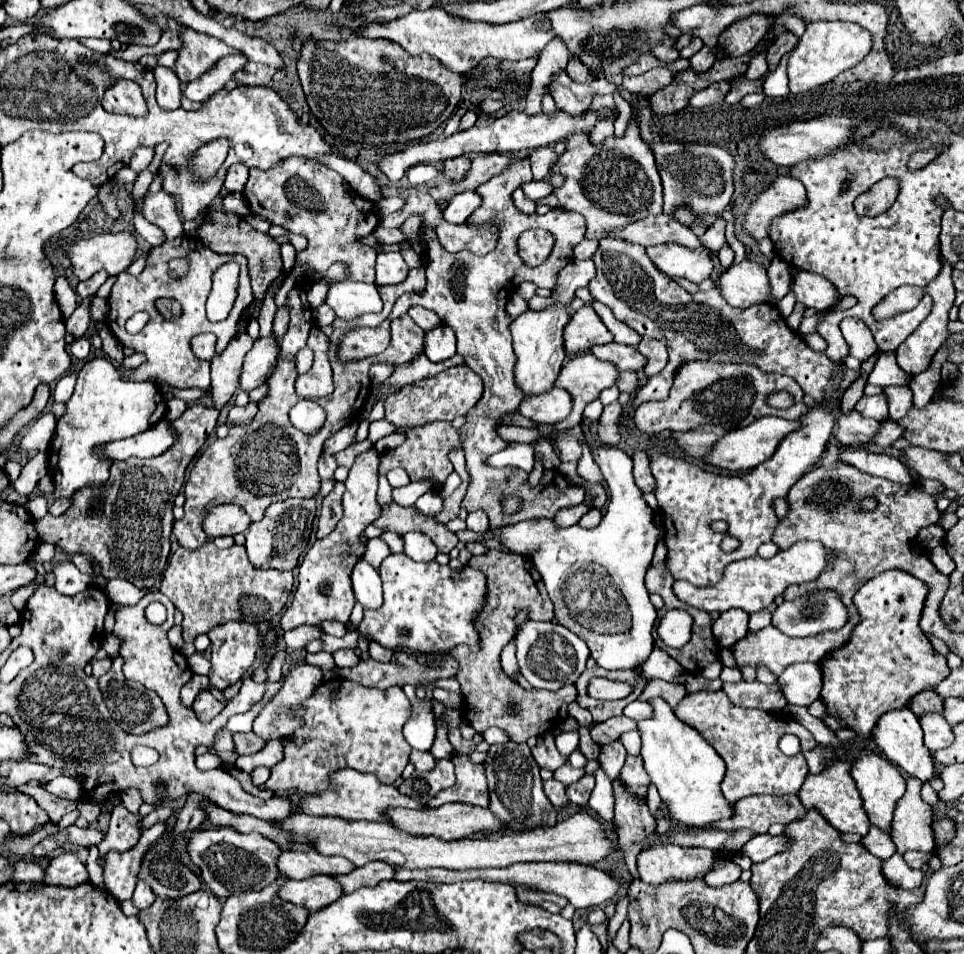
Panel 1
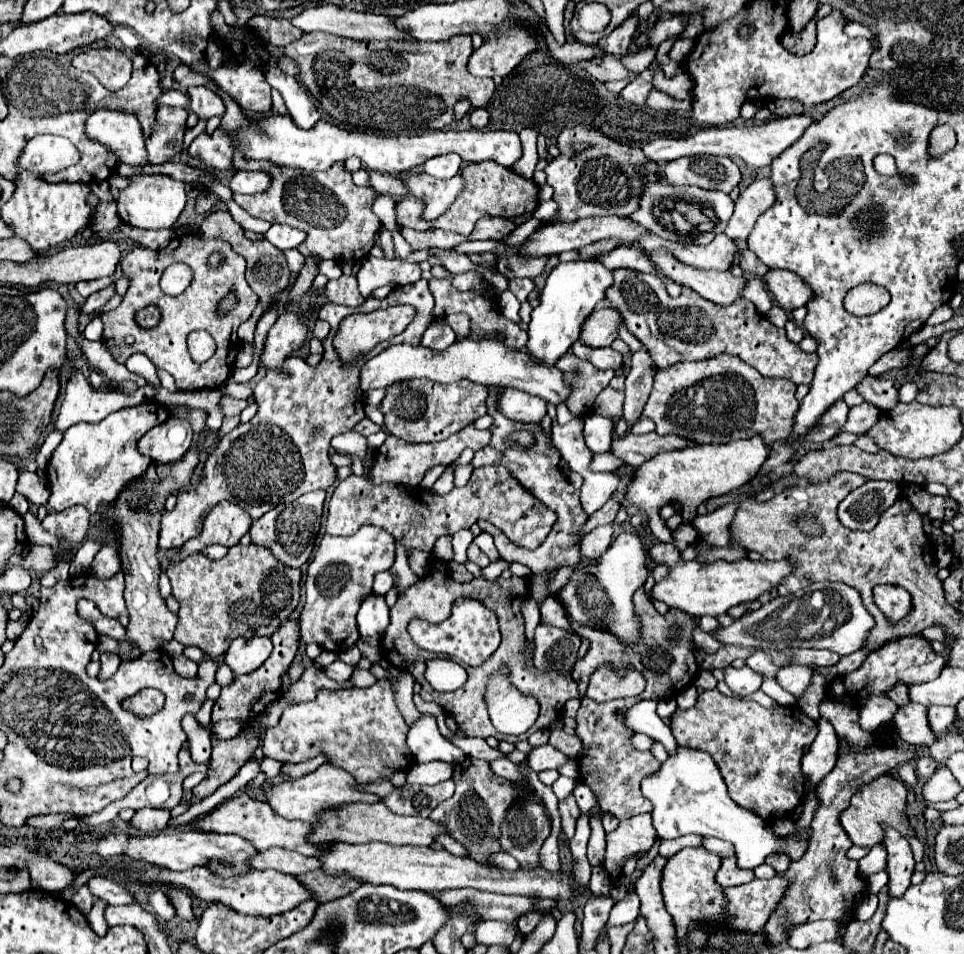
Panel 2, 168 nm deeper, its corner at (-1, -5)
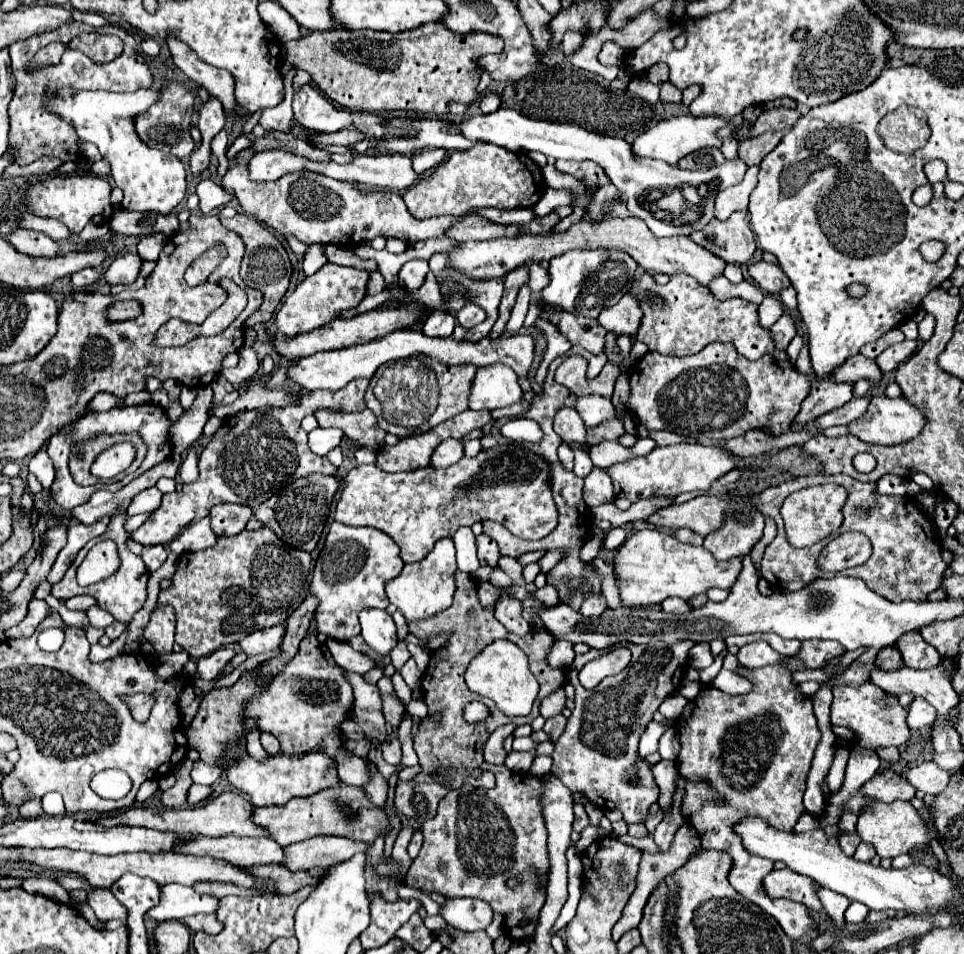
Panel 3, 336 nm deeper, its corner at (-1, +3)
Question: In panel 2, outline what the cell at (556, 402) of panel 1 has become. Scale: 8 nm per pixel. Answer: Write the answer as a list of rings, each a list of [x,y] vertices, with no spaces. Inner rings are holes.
[[[498,388],[496,408],[516,422],[540,422],[546,414],[546,402],[514,388]]]

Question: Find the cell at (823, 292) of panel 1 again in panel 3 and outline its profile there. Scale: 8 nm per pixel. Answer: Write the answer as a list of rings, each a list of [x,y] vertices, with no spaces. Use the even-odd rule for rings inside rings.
[[[762,260],[752,264],[748,268],[748,274],[764,292],[770,292],[770,294],[780,294],[784,288],[790,286],[790,280],[786,278],[786,274],[778,264],[770,264]]]

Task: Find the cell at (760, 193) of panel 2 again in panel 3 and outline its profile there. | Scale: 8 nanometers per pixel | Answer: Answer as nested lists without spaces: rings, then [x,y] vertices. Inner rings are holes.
[[[752,166],[746,170],[746,176],[740,184],[730,186],[722,190],[716,198],[716,218],[718,220],[728,220],[730,214],[734,212],[746,212],[748,210],[748,198],[750,192],[758,184],[758,166]]]

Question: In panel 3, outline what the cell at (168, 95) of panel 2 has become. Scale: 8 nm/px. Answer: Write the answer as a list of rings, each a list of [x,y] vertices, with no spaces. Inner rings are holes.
[[[62,88],[54,94],[50,104],[46,104],[52,112],[58,112],[82,140],[98,146],[102,158],[112,166],[112,178],[116,186],[124,192],[122,208],[128,212],[170,214],[186,194],[186,172],[182,162],[176,156],[146,146],[134,128],[134,116],[146,112],[146,108],[158,102],[160,96],[162,92],[154,88],[140,88],[136,92],[80,92]]]

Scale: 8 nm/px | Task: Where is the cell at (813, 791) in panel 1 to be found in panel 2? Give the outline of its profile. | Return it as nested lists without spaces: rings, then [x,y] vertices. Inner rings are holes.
[[[888,774],[866,784],[864,788],[860,788],[852,796],[852,802],[842,812],[840,820],[842,820],[842,826],[848,832],[850,840],[856,846],[862,846],[862,848],[874,848],[878,844],[884,844],[882,826],[890,826],[890,828],[898,830],[904,838],[912,838],[916,834],[914,828],[910,826],[908,814],[906,814],[906,786],[902,782],[898,782],[894,776],[888,776]]]

